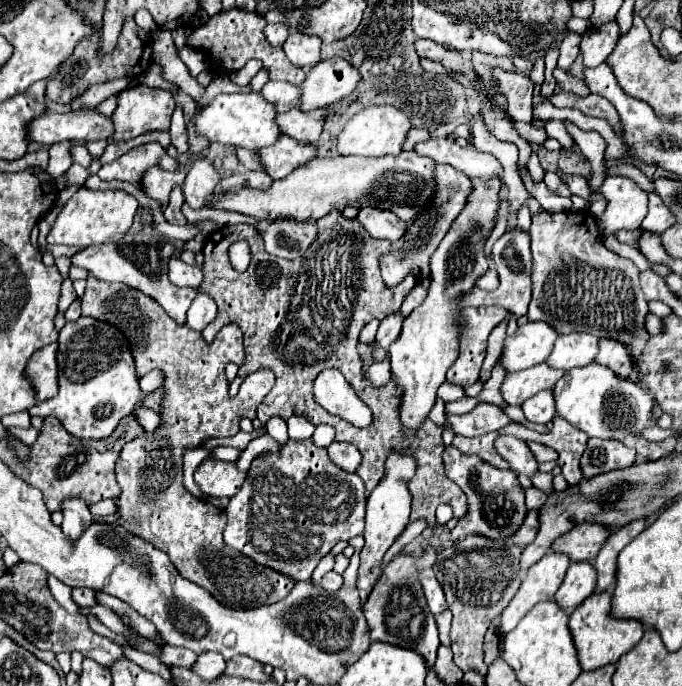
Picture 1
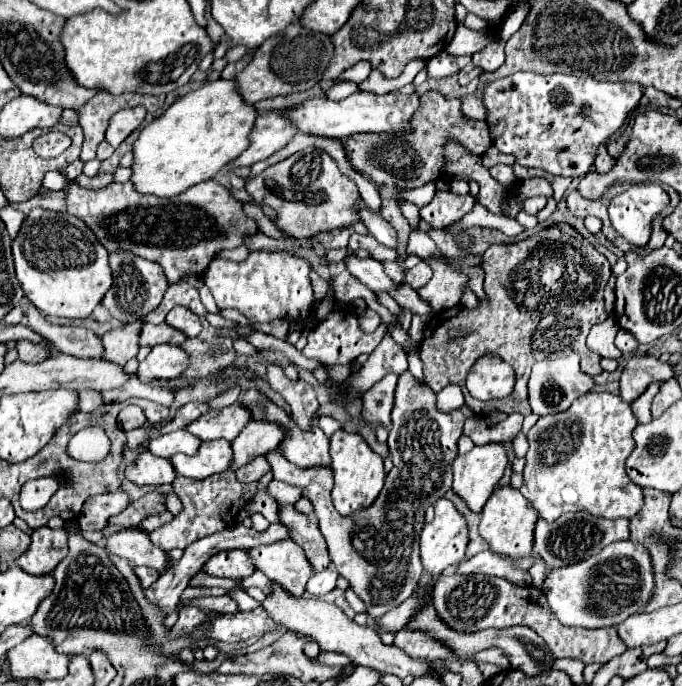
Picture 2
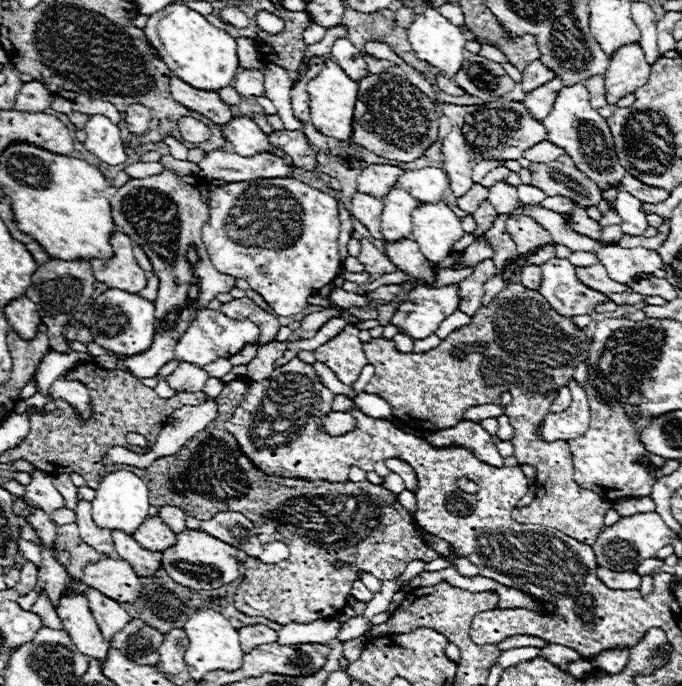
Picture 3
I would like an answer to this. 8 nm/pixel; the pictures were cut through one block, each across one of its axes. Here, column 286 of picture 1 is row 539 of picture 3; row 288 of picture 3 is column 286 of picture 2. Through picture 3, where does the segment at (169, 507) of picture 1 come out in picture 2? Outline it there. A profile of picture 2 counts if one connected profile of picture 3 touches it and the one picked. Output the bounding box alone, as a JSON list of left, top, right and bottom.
[278,504,330,572]

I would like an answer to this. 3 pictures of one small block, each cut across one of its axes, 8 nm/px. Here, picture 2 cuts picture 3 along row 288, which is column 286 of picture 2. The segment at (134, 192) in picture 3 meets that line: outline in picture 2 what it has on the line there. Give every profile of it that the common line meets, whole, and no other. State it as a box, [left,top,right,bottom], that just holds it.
[246,148,360,238]

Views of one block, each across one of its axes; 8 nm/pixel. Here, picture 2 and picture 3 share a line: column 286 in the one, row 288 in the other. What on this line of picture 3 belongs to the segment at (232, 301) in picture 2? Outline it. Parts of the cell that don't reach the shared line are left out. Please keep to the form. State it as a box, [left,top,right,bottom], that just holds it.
[202,178,340,316]

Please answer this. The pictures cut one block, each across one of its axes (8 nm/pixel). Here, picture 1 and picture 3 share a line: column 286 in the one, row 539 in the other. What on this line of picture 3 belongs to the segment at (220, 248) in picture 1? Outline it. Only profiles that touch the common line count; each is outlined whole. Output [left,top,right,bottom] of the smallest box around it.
[132,378,438,624]

